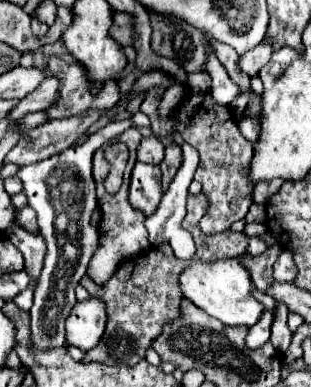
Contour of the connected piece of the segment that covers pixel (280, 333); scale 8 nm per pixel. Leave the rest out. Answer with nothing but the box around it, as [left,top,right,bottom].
[270,304,292,354]

